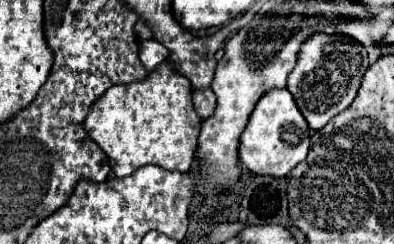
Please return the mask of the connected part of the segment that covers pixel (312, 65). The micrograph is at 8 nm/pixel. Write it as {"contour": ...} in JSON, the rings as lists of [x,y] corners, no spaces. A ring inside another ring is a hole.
{"contour":[[[316,33],[310,37],[310,41],[306,41],[306,45],[302,45],[298,65],[288,77],[288,89],[294,95],[296,105],[306,117],[310,129],[322,129],[332,117],[350,107],[360,91],[360,83],[368,67],[368,51],[364,45],[346,35]]]}

